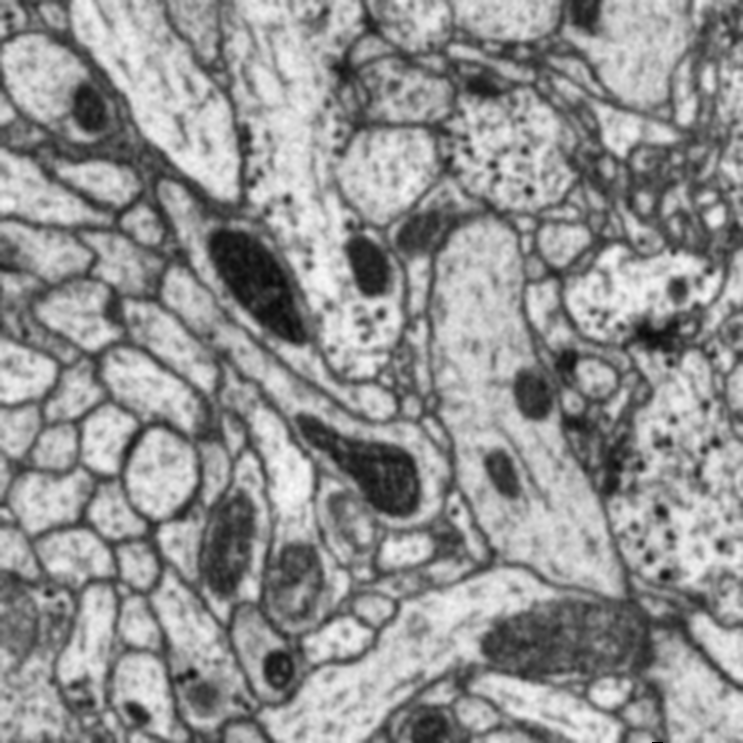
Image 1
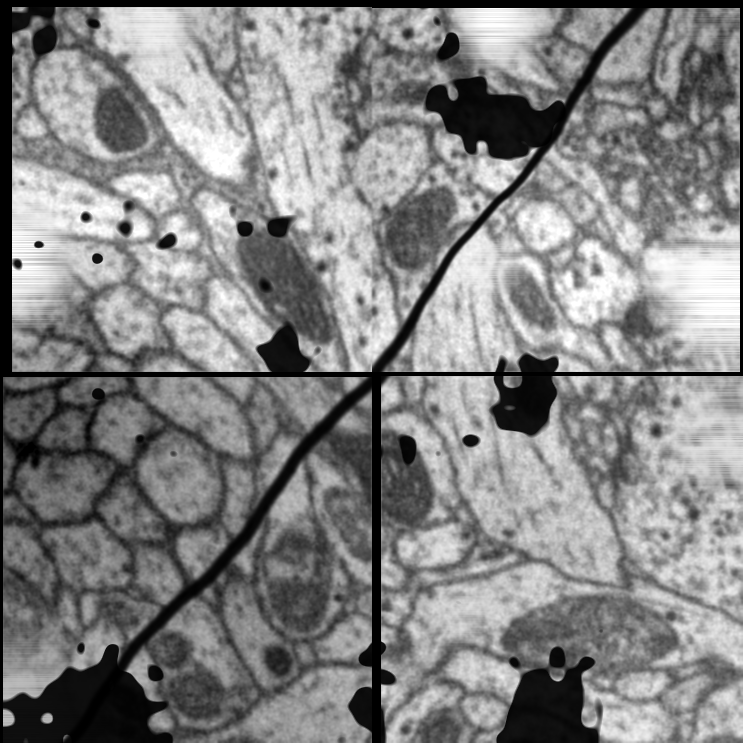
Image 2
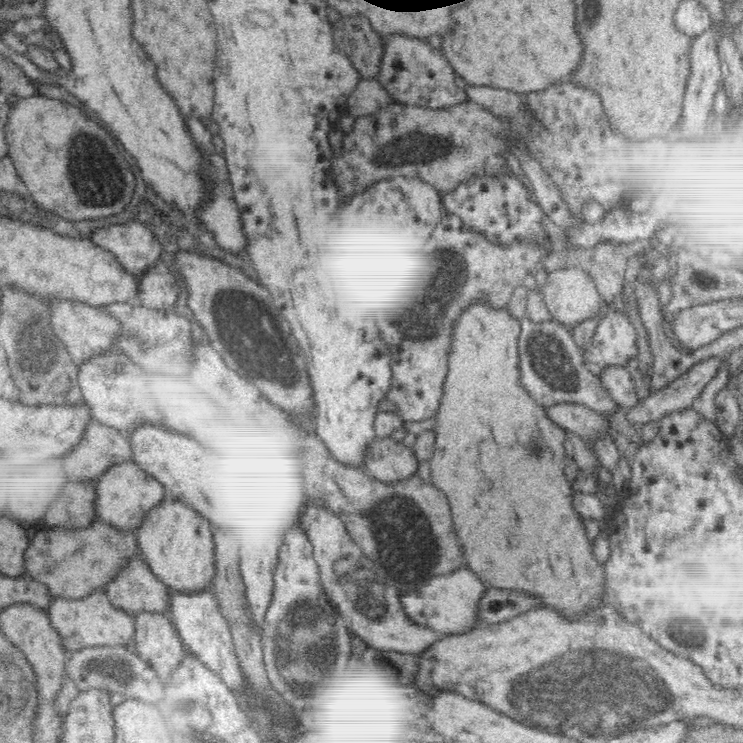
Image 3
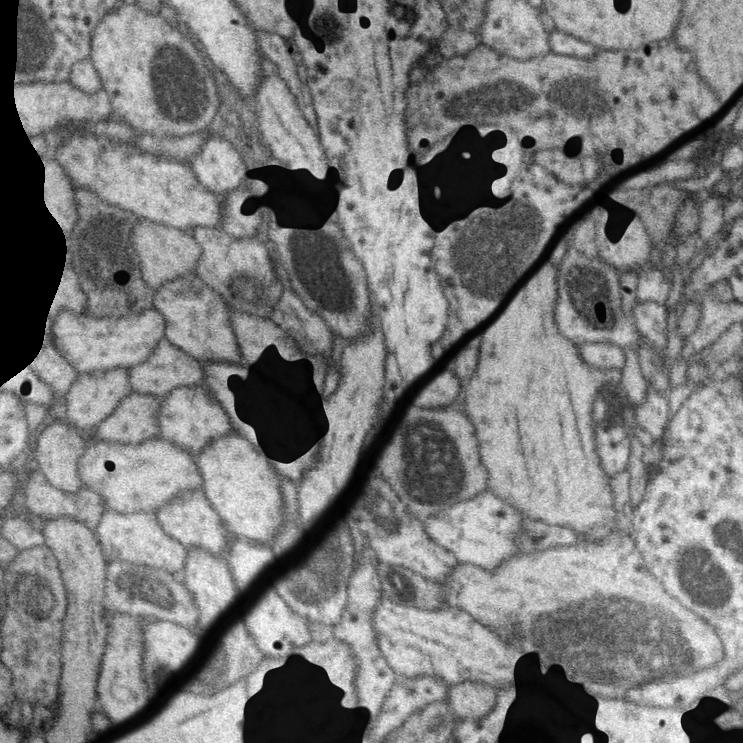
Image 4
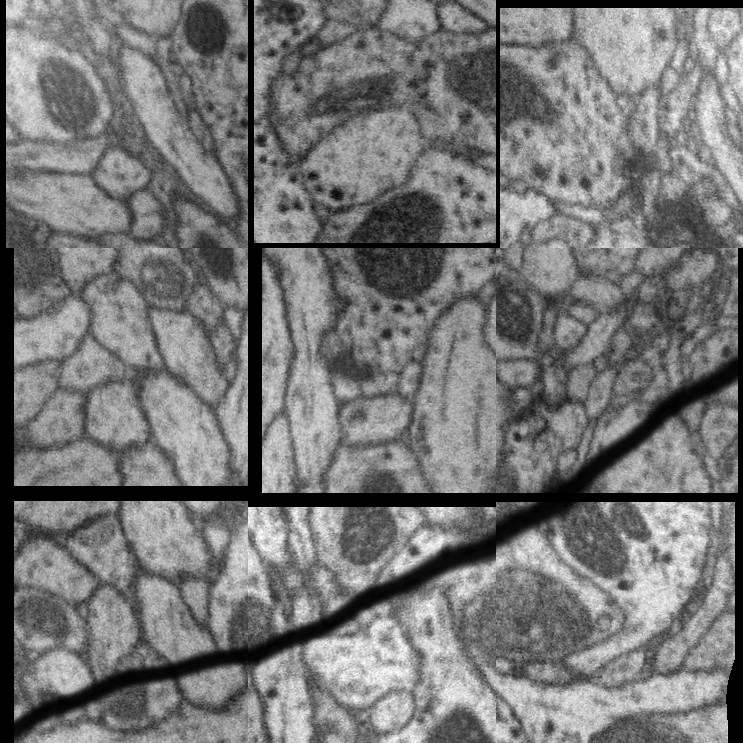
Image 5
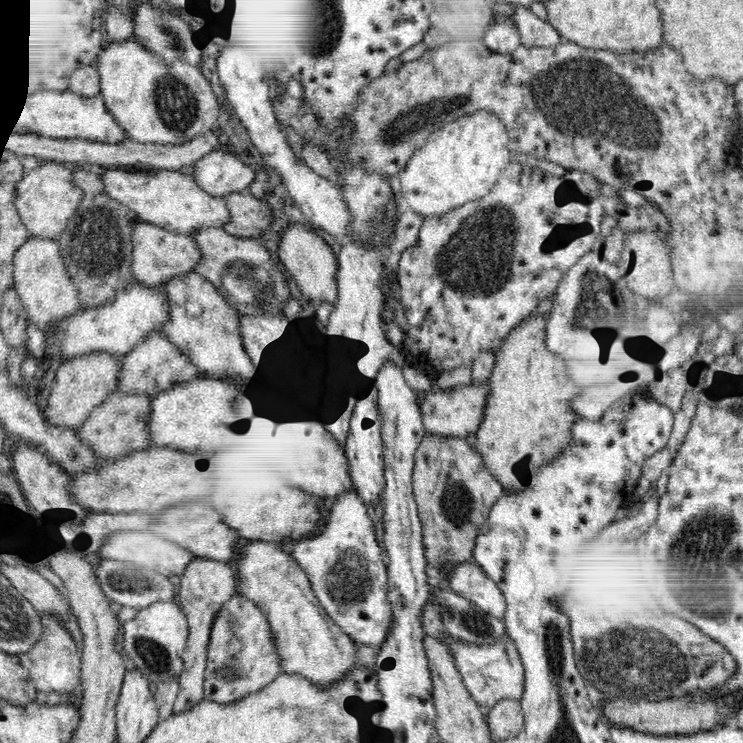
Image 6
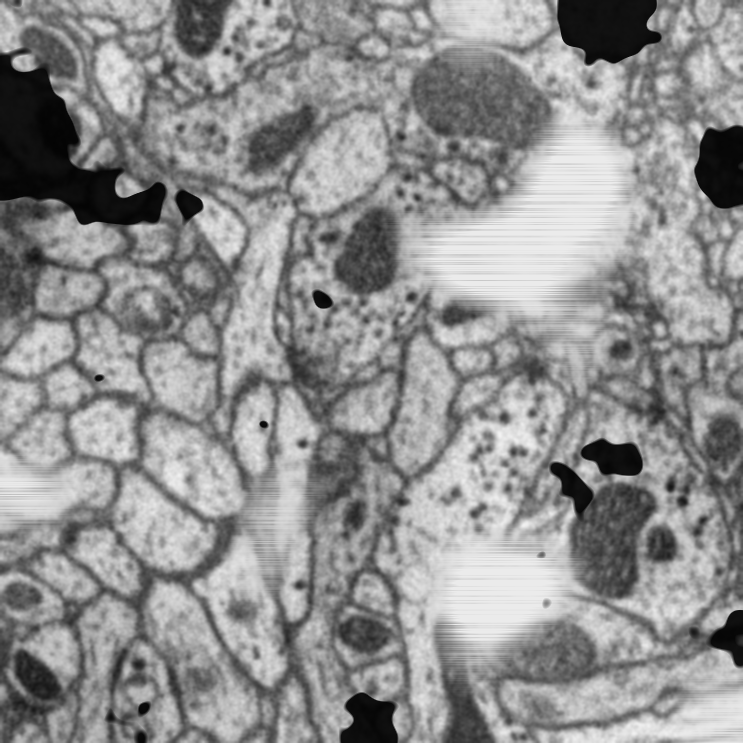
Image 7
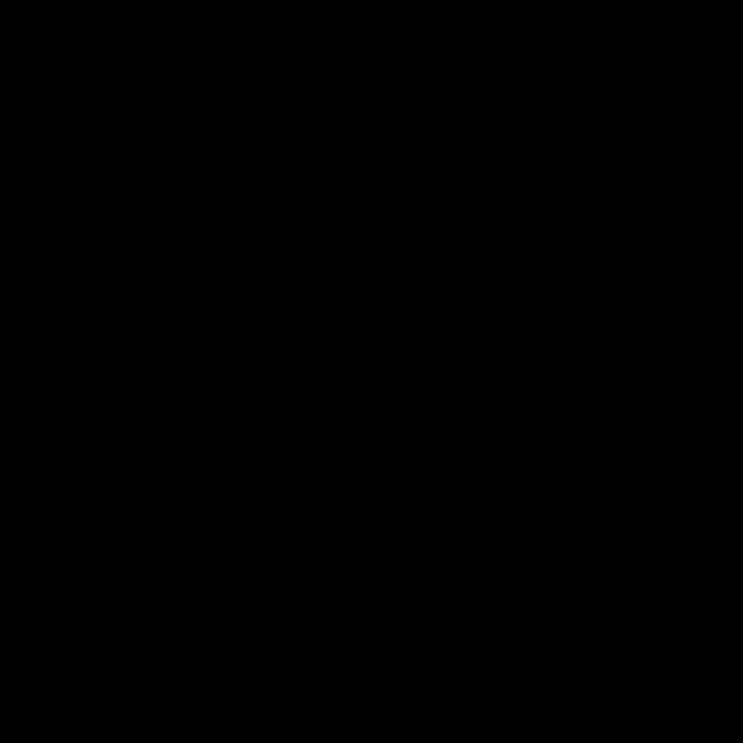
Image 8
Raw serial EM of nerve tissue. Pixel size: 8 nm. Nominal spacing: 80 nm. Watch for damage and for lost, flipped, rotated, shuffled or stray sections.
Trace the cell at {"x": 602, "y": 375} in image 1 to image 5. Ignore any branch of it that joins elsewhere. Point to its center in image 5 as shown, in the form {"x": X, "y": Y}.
{"x": 514, "y": 372}

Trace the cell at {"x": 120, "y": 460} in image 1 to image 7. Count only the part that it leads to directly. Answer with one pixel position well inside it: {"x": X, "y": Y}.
{"x": 108, "y": 428}

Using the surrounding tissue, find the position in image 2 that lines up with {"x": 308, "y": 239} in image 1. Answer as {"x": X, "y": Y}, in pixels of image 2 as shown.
{"x": 330, "y": 238}

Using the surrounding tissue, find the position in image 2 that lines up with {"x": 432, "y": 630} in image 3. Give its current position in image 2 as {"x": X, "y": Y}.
{"x": 433, "y": 573}

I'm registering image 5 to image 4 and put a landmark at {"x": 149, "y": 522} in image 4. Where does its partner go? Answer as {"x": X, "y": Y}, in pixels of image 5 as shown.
{"x": 59, "y": 549}

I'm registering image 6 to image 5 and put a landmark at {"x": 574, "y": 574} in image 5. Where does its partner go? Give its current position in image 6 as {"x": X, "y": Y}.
{"x": 682, "y": 624}

